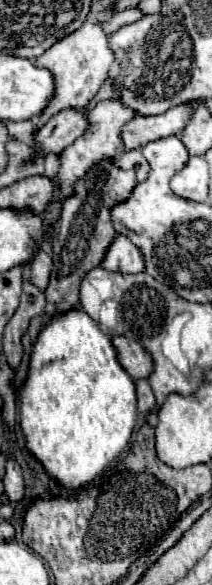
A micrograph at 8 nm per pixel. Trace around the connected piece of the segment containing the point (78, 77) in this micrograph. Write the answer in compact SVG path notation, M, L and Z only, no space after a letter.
M86 21L86 25L82 25L82 29L78 29L78 33L70 33L70 37L64 37L62 41L54 43L42 57L38 57L34 61L36 67L48 69L54 77L54 95L48 101L48 105L44 107L42 115L38 117L36 129L40 129L50 117L54 117L62 109L86 107L94 99L94 95L98 93L102 83L108 79L108 71L110 71L112 63L114 63L114 53L110 53L108 35L104 35L104 31L100 29L98 23Z

